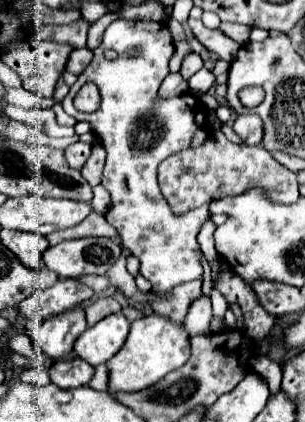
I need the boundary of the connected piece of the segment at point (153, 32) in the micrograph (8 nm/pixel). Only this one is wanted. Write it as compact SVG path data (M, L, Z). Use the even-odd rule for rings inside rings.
M115 20L107 26L105 34L103 34L103 44L95 50L95 58L91 60L91 64L85 68L83 74L79 74L79 80L71 86L69 94L65 96L63 110L71 116L75 116L77 120L87 120L95 132L95 136L101 140L103 148L107 150L107 164L103 170L103 188L111 194L113 198L113 208L107 212L107 222L111 226L117 228L123 246L129 248L129 252L133 256L139 258L139 274L145 276L151 284L155 292L169 292L173 290L177 284L181 282L189 282L195 280L203 274L203 268L199 264L199 244L197 244L197 232L201 228L201 224L205 222L205 218L209 216L209 204L191 210L187 214L175 214L167 200L163 198L159 186L157 186L157 168L159 164L181 152L187 148L195 148L201 146L203 140L209 136L209 124L207 124L207 116L205 116L205 108L203 102L195 96L183 94L183 96L175 96L169 100L157 100L157 90L163 82L163 78L169 74L169 58L173 56L175 46L173 46L173 38L171 32L165 24L157 24L157 22L147 22L147 20ZM139 46L141 54L137 58L129 58L127 50ZM111 48L115 52L119 52L117 60L107 60L103 56L103 50ZM93 82L99 92L101 92L101 106L99 110L91 112L91 114L81 114L75 110L73 106L73 98L77 94L77 90L81 90L83 84Z

